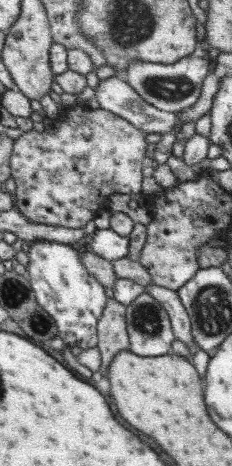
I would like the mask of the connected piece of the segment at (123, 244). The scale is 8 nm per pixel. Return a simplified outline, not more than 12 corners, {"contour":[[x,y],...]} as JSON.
{"contour":[[109,227],[94,229],[85,242],[108,261],[127,254],[129,239]]}

